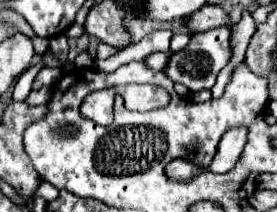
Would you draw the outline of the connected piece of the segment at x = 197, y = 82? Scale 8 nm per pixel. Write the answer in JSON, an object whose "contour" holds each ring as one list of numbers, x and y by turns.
{"contour":[[215,28,211,32,203,32,203,34,193,34,189,44,179,50,173,52,169,56,169,62,165,66,165,74,173,80,179,82,183,86,187,86,191,92,199,92,203,88,213,88,217,74,227,66,227,62,231,60,231,30,229,28]]}

